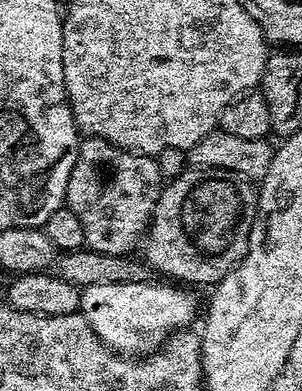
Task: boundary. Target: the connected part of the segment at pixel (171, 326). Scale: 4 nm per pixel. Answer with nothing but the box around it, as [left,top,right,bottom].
[81,282,196,358]

